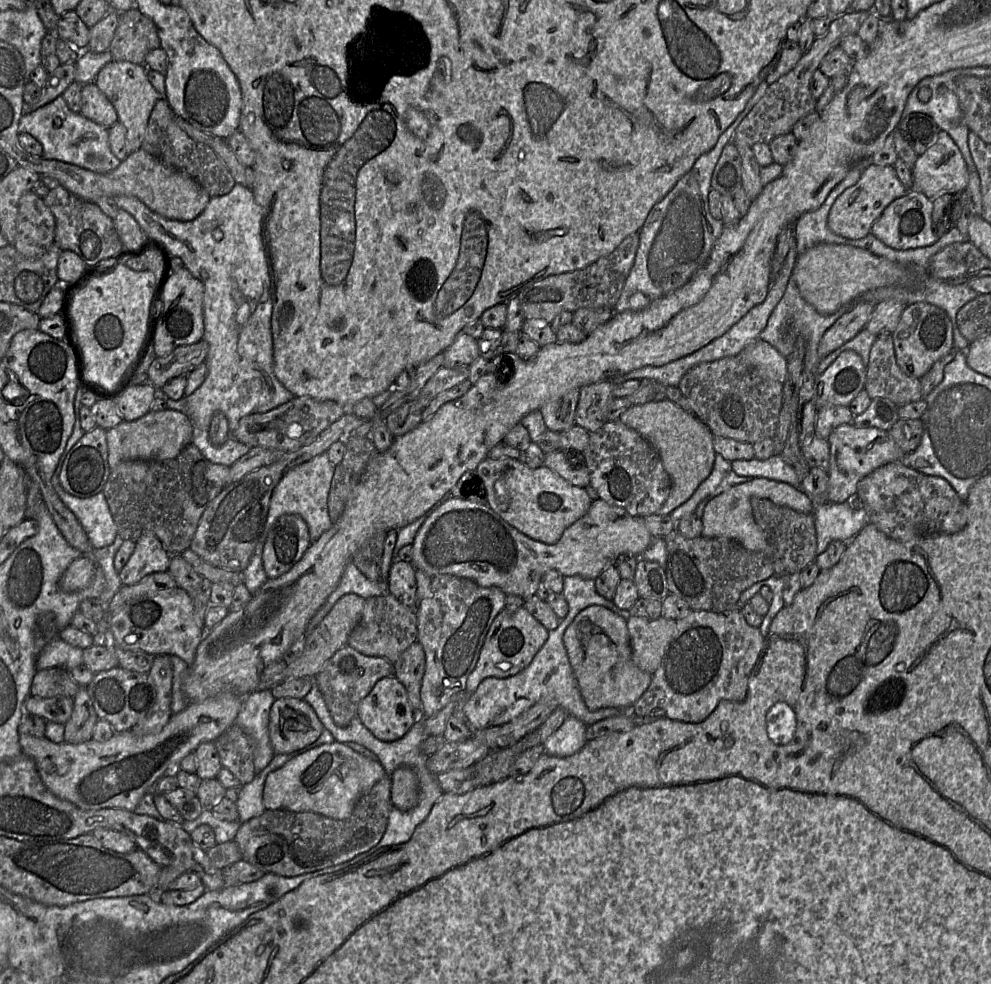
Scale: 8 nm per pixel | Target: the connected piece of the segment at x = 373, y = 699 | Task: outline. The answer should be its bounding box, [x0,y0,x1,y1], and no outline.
[357,675,415,742]

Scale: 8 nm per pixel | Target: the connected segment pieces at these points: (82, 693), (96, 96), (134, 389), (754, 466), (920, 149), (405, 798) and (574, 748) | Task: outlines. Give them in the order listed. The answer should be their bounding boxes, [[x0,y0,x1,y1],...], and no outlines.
[[64,686,98,744],[80,82,118,129],[116,382,158,421],[731,455,802,489],[897,113,941,155],[391,766,419,811],[544,716,587,757]]

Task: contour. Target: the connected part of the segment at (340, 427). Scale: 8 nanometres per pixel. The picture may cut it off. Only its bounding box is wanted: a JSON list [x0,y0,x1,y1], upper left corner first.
[190,413,364,572]

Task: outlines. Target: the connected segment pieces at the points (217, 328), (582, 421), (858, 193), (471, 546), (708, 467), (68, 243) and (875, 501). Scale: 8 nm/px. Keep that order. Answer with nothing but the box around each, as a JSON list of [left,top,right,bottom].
[[111,183,293,436],[575,381,615,433],[828,165,908,240],[412,497,653,600],[619,398,716,514],[43,186,124,264],[857,461,968,542]]

